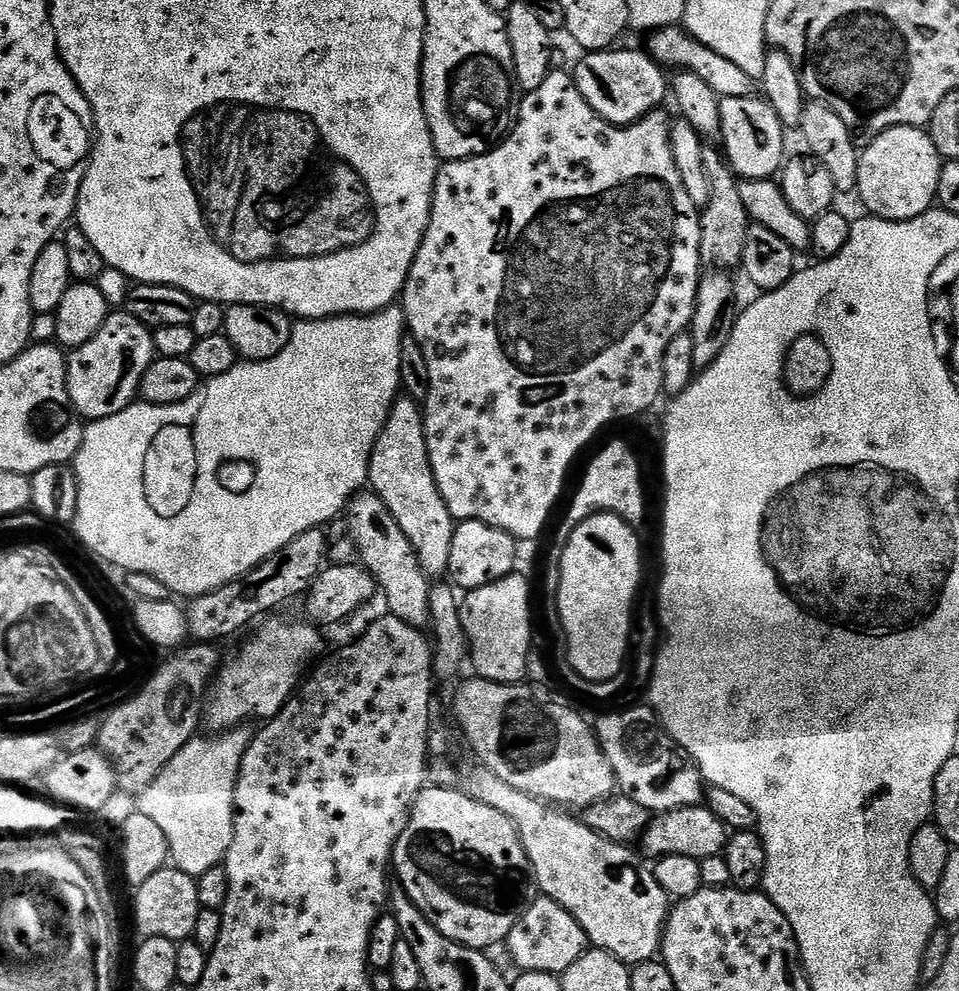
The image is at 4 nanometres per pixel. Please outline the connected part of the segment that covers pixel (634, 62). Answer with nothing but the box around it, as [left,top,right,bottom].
[574,48,669,127]

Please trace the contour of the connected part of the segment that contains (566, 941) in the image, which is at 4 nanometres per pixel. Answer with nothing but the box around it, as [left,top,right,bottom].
[506,896,589,975]

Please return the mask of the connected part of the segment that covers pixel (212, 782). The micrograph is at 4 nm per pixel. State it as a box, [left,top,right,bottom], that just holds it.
[139,727,253,876]

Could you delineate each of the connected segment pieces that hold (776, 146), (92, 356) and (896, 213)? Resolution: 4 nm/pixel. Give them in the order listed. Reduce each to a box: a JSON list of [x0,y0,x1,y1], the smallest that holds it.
[[720,96,786,180],[67,310,157,422],[856,128,942,220]]

